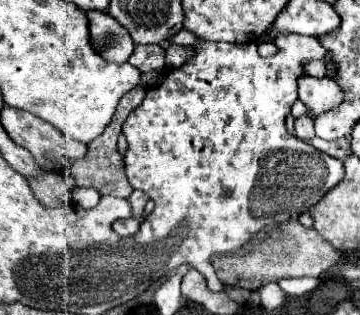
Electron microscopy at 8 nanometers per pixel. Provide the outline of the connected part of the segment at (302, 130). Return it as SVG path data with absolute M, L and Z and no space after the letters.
M303 114L301 118L295 120L295 136L301 140L311 140L315 136L313 130L313 118L309 118L307 114Z

